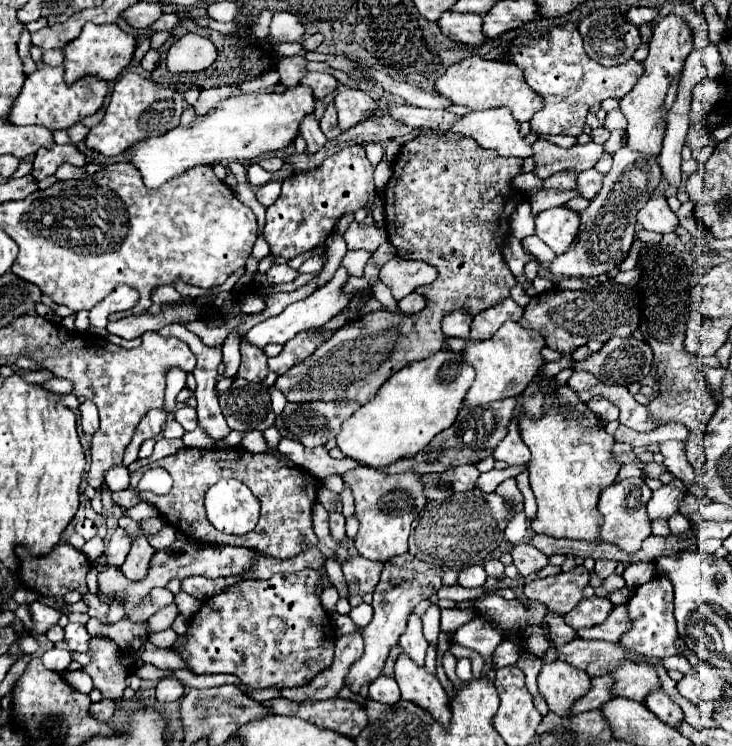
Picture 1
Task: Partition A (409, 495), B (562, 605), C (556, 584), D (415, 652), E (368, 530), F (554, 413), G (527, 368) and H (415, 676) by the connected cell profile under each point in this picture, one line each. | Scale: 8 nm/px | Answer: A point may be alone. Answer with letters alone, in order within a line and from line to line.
A E
B C
D
F
G
H

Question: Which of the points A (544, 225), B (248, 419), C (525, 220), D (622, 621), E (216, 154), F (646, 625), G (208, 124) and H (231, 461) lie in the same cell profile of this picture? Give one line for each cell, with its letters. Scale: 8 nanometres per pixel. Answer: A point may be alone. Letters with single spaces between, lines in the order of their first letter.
A
B
C
D
E G
F
H

